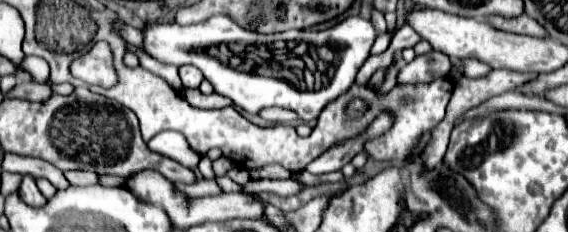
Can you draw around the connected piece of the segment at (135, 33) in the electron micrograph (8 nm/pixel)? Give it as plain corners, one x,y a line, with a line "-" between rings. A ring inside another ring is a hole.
121,24
121,26
119,26
119,34
123,34
123,38
127,38
127,42
129,42
131,46
135,46
135,48
141,50
141,52
145,52
141,30
137,30
137,28
133,28
133,26
127,26
127,24

